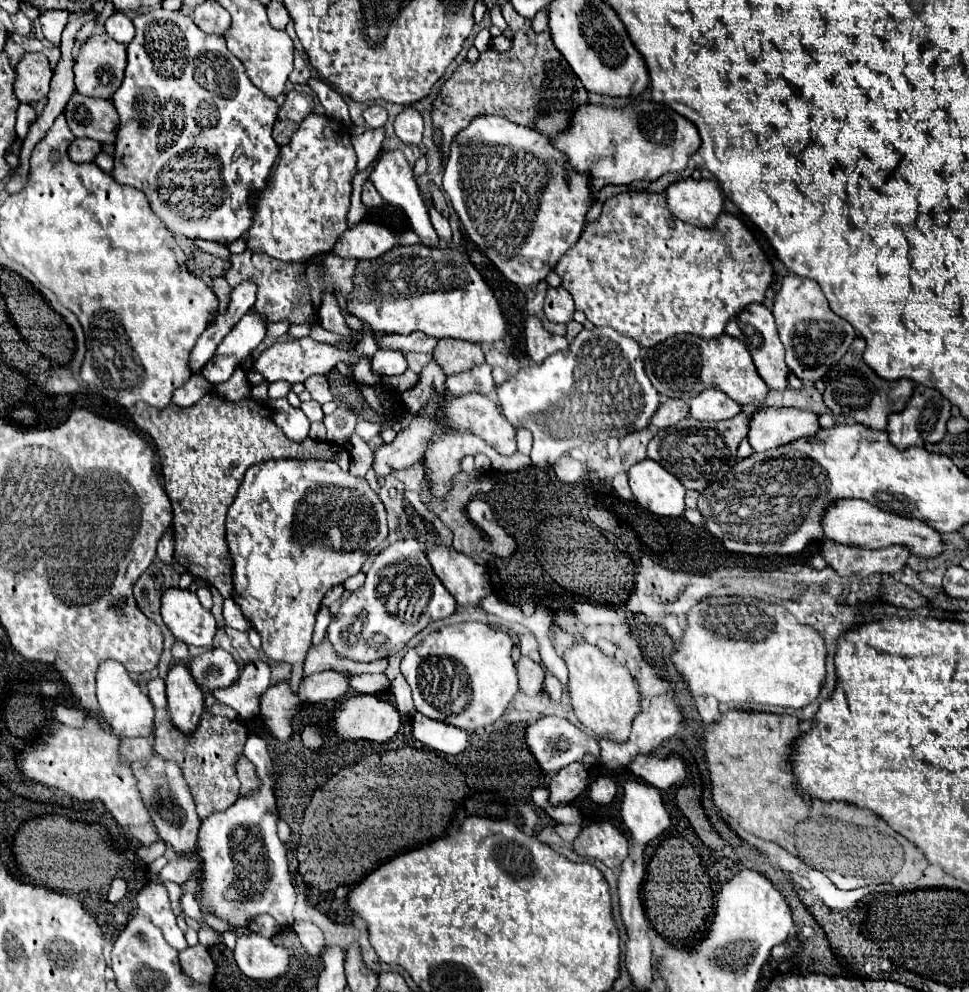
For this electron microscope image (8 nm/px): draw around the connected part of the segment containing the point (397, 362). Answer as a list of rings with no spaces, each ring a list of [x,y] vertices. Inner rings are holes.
[[[377,350],[373,356],[373,370],[381,376],[399,376],[407,370],[407,360],[395,350]]]

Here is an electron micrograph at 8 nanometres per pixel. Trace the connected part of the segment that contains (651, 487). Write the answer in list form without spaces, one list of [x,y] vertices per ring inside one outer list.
[[[645,458],[629,468],[629,486],[637,504],[657,516],[681,516],[685,488],[655,460]]]

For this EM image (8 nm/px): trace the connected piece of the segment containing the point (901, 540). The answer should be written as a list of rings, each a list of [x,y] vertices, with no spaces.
[[[839,500],[835,502],[823,520],[823,530],[829,540],[837,540],[845,546],[857,546],[857,548],[885,548],[885,546],[905,546],[913,556],[919,558],[939,558],[945,552],[941,534],[917,518],[905,518],[899,514],[883,512],[877,506],[871,506],[865,500]]]

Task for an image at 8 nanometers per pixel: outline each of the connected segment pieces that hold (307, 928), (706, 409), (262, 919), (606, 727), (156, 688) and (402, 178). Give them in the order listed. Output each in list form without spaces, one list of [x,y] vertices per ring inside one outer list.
[[[297,920],[297,922],[293,924],[293,930],[297,932],[301,944],[307,948],[307,952],[309,952],[311,956],[319,956],[319,954],[321,954],[321,948],[323,948],[323,944],[325,944],[325,938],[323,938],[323,932],[321,932],[315,924]]]
[[[709,388],[701,392],[689,402],[689,408],[695,420],[713,420],[713,422],[733,418],[735,414],[741,412],[741,406],[729,396],[725,396],[725,392],[721,392],[719,388]]]
[[[263,914],[263,916],[257,916],[257,918],[251,920],[249,930],[251,930],[251,932],[257,932],[257,934],[263,934],[263,936],[267,936],[267,938],[271,938],[271,936],[275,936],[275,934],[281,930],[281,926],[279,926],[269,914]]]
[[[575,644],[571,646],[565,656],[563,656],[567,668],[569,668],[569,696],[571,696],[571,706],[577,714],[577,718],[581,720],[581,724],[585,728],[589,728],[595,736],[603,738],[609,736],[609,740],[621,740],[625,742],[629,738],[629,730],[631,730],[631,722],[633,718],[641,712],[641,696],[639,696],[639,686],[637,680],[631,676],[631,672],[627,670],[625,664],[617,662],[615,658],[605,656],[597,646],[593,644]]]
[[[151,678],[151,680],[147,682],[147,688],[149,688],[147,696],[149,696],[149,700],[153,702],[153,706],[155,706],[157,710],[167,708],[167,698],[165,698],[165,680],[163,680],[163,678]]]
[[[383,150],[381,158],[377,158],[377,162],[375,162],[375,166],[373,166],[367,180],[377,188],[377,192],[383,196],[383,200],[387,200],[389,204],[397,204],[399,208],[405,210],[411,228],[421,236],[421,244],[439,246],[439,238],[437,238],[437,232],[433,230],[433,224],[431,224],[431,220],[427,216],[427,208],[423,204],[419,186],[415,182],[413,168],[409,166],[409,162],[405,160],[405,154],[401,150]]]

